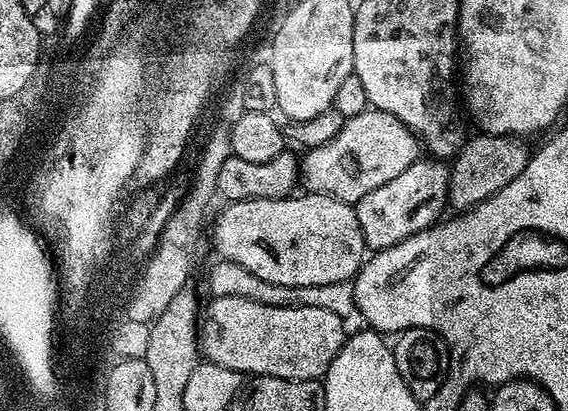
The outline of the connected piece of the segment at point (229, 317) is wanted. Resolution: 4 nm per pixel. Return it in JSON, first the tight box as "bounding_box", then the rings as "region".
{"bounding_box":[198,295,345,380],"region":[[[238,295],[213,297],[198,319],[198,350],[207,361],[236,370],[241,376],[278,376],[320,380],[344,346],[345,319],[329,309],[270,307]]]}

